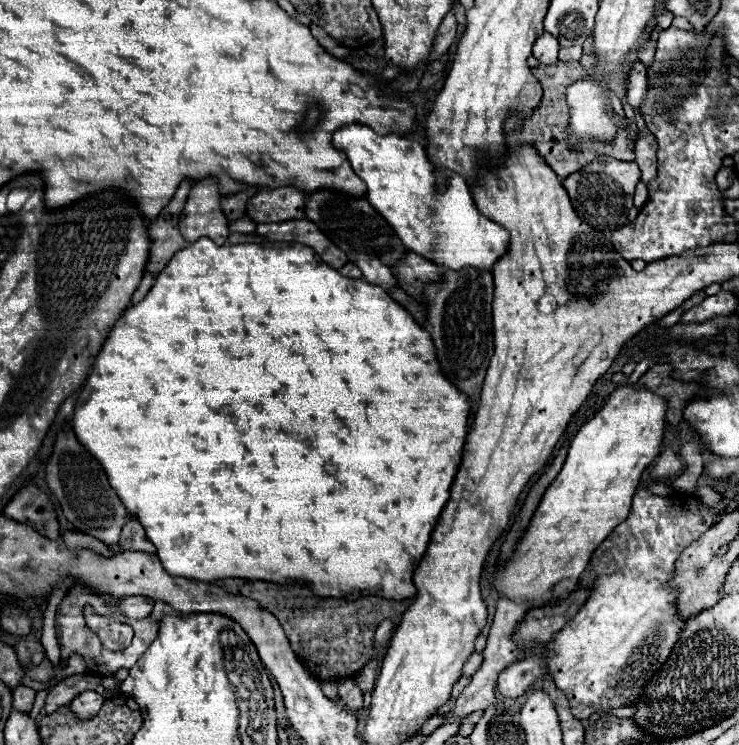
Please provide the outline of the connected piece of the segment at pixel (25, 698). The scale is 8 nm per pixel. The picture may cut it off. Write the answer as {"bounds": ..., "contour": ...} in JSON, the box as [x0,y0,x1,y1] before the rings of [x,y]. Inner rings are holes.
{"bounds":[13,686,35,712],"contour":[[[29,686],[13,688],[13,708],[19,712],[29,712],[35,700],[35,690]]]}

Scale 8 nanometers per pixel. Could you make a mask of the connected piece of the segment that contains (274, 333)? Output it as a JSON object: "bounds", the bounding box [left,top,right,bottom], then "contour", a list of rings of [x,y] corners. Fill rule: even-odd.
{"bounds":[73,236,469,600],"contour":[[[205,236],[179,250],[157,274],[145,298],[125,308],[107,332],[97,356],[93,356],[75,408],[73,432],[77,440],[103,466],[111,488],[119,494],[127,512],[141,522],[171,576],[207,583],[225,578],[277,584],[303,580],[304,584],[320,586],[314,595],[322,598],[359,596],[359,592],[367,590],[395,600],[415,596],[413,570],[423,558],[437,518],[449,500],[449,488],[461,464],[469,416],[467,396],[445,380],[439,370],[431,336],[383,288],[341,276],[303,244],[217,246]],[[327,464],[335,466],[333,474],[325,470]]]}

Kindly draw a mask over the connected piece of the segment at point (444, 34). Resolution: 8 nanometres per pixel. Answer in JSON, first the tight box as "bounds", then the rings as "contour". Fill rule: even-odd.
{"bounds":[429,10,457,60],"contour":[[[451,10],[451,12],[443,18],[443,22],[441,22],[441,26],[439,26],[439,36],[435,38],[433,54],[431,54],[429,60],[435,60],[435,58],[439,58],[443,52],[447,52],[447,48],[449,48],[449,46],[453,44],[453,40],[455,40],[455,34],[457,34],[457,20],[455,20],[455,12]]]}

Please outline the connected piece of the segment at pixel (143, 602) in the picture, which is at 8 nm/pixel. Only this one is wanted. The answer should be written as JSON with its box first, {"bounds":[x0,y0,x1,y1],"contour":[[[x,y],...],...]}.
{"bounds":[115,596,153,618],"contour":[[[127,596],[121,598],[115,608],[127,618],[147,618],[153,610],[153,600],[147,596]]]}

